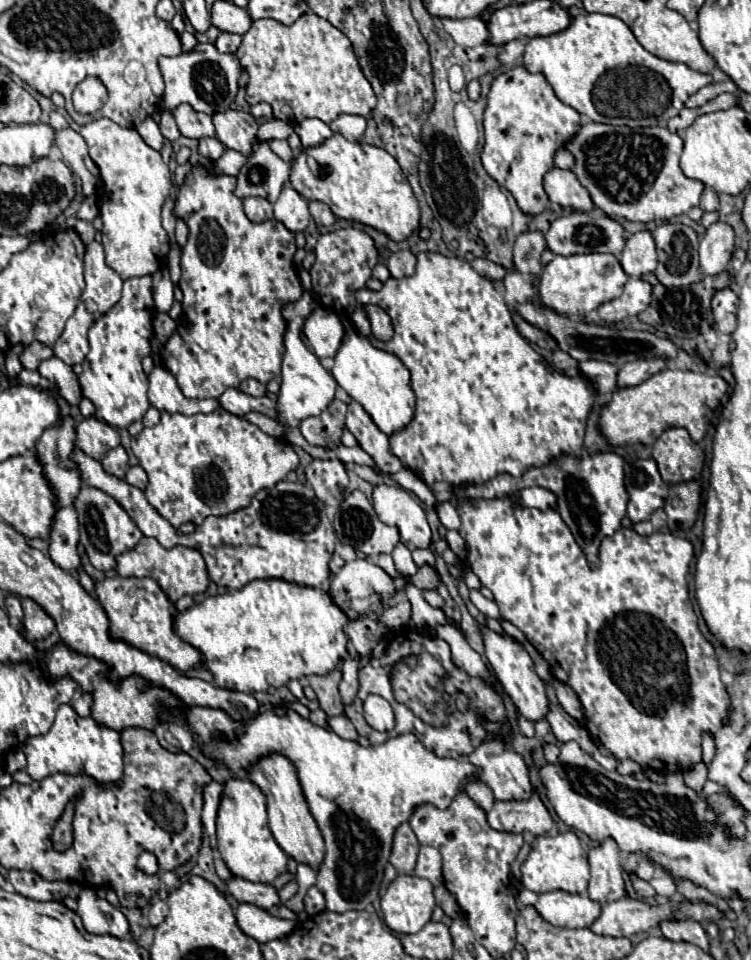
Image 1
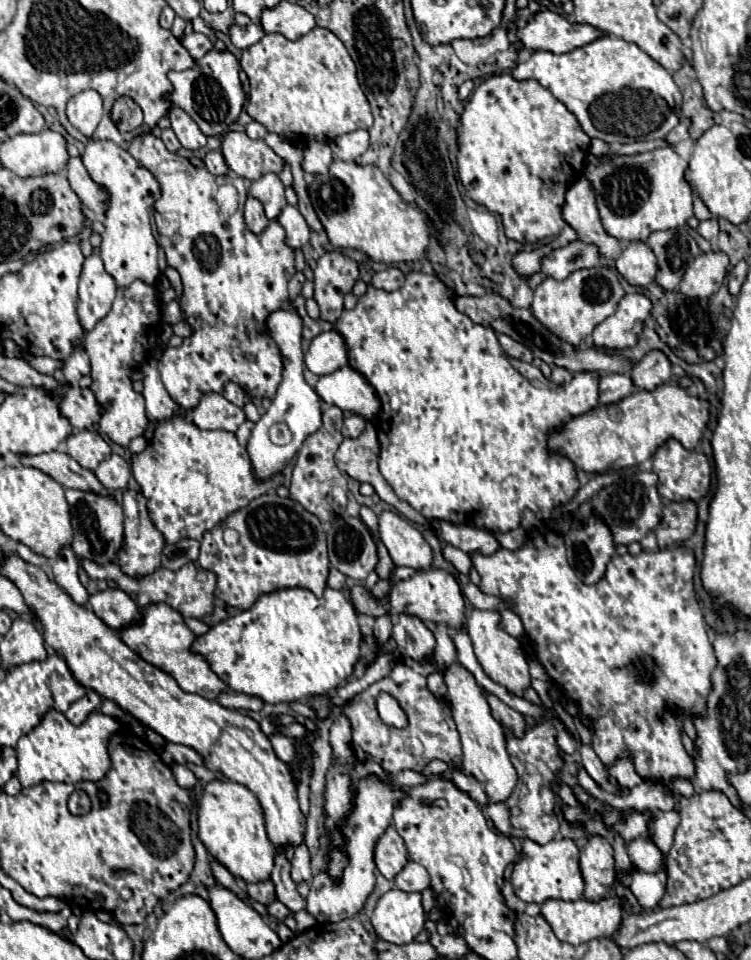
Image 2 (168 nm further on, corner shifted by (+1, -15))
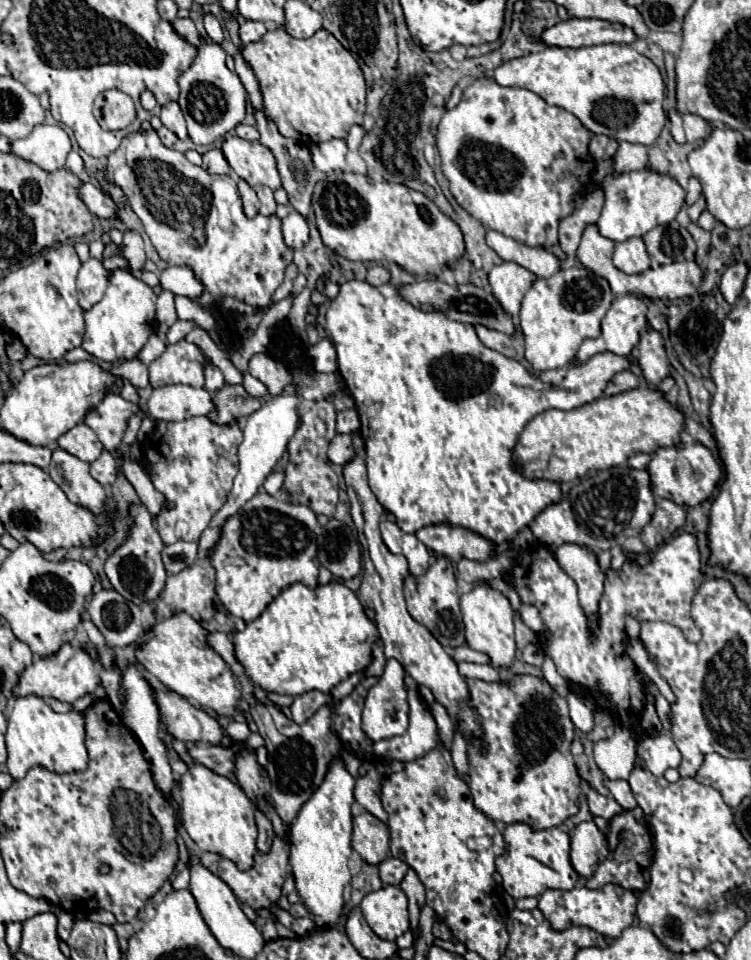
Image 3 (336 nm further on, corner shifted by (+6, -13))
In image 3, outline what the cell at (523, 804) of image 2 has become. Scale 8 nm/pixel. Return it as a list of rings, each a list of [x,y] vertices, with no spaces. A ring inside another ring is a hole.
[[[516,676],[512,684],[466,680],[470,686],[470,704],[478,710],[480,724],[484,728],[484,742],[488,742],[488,754],[482,756],[482,740],[468,744],[470,762],[470,790],[474,806],[484,812],[492,822],[528,822],[532,830],[548,830],[560,826],[568,816],[578,812],[580,776],[576,770],[570,744],[574,738],[574,724],[568,716],[568,704],[558,696],[544,680],[534,676]]]

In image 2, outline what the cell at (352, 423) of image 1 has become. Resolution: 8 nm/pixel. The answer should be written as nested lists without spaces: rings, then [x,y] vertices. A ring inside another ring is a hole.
[[[353,414],[353,416],[345,418],[345,422],[343,422],[343,436],[357,438],[363,432],[363,428],[365,428],[365,418]]]

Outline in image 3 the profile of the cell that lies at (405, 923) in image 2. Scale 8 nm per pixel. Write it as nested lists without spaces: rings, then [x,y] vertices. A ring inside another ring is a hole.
[[[382,886],[376,892],[370,892],[360,910],[368,926],[384,940],[396,940],[406,930],[408,924],[408,898],[398,886]]]

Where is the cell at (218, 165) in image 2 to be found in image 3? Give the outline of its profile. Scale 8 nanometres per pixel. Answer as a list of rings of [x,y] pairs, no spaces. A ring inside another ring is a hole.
[[[212,148],[204,154],[204,164],[202,168],[208,172],[208,174],[230,174],[230,166],[222,154],[220,148]]]

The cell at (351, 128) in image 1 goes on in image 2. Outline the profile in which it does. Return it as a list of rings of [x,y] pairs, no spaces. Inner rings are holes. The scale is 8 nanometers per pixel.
[[[355,130],[355,132],[339,136],[337,140],[331,142],[331,150],[333,150],[335,158],[337,160],[345,160],[345,162],[353,162],[367,148],[369,148],[369,134],[367,134],[367,130]]]

